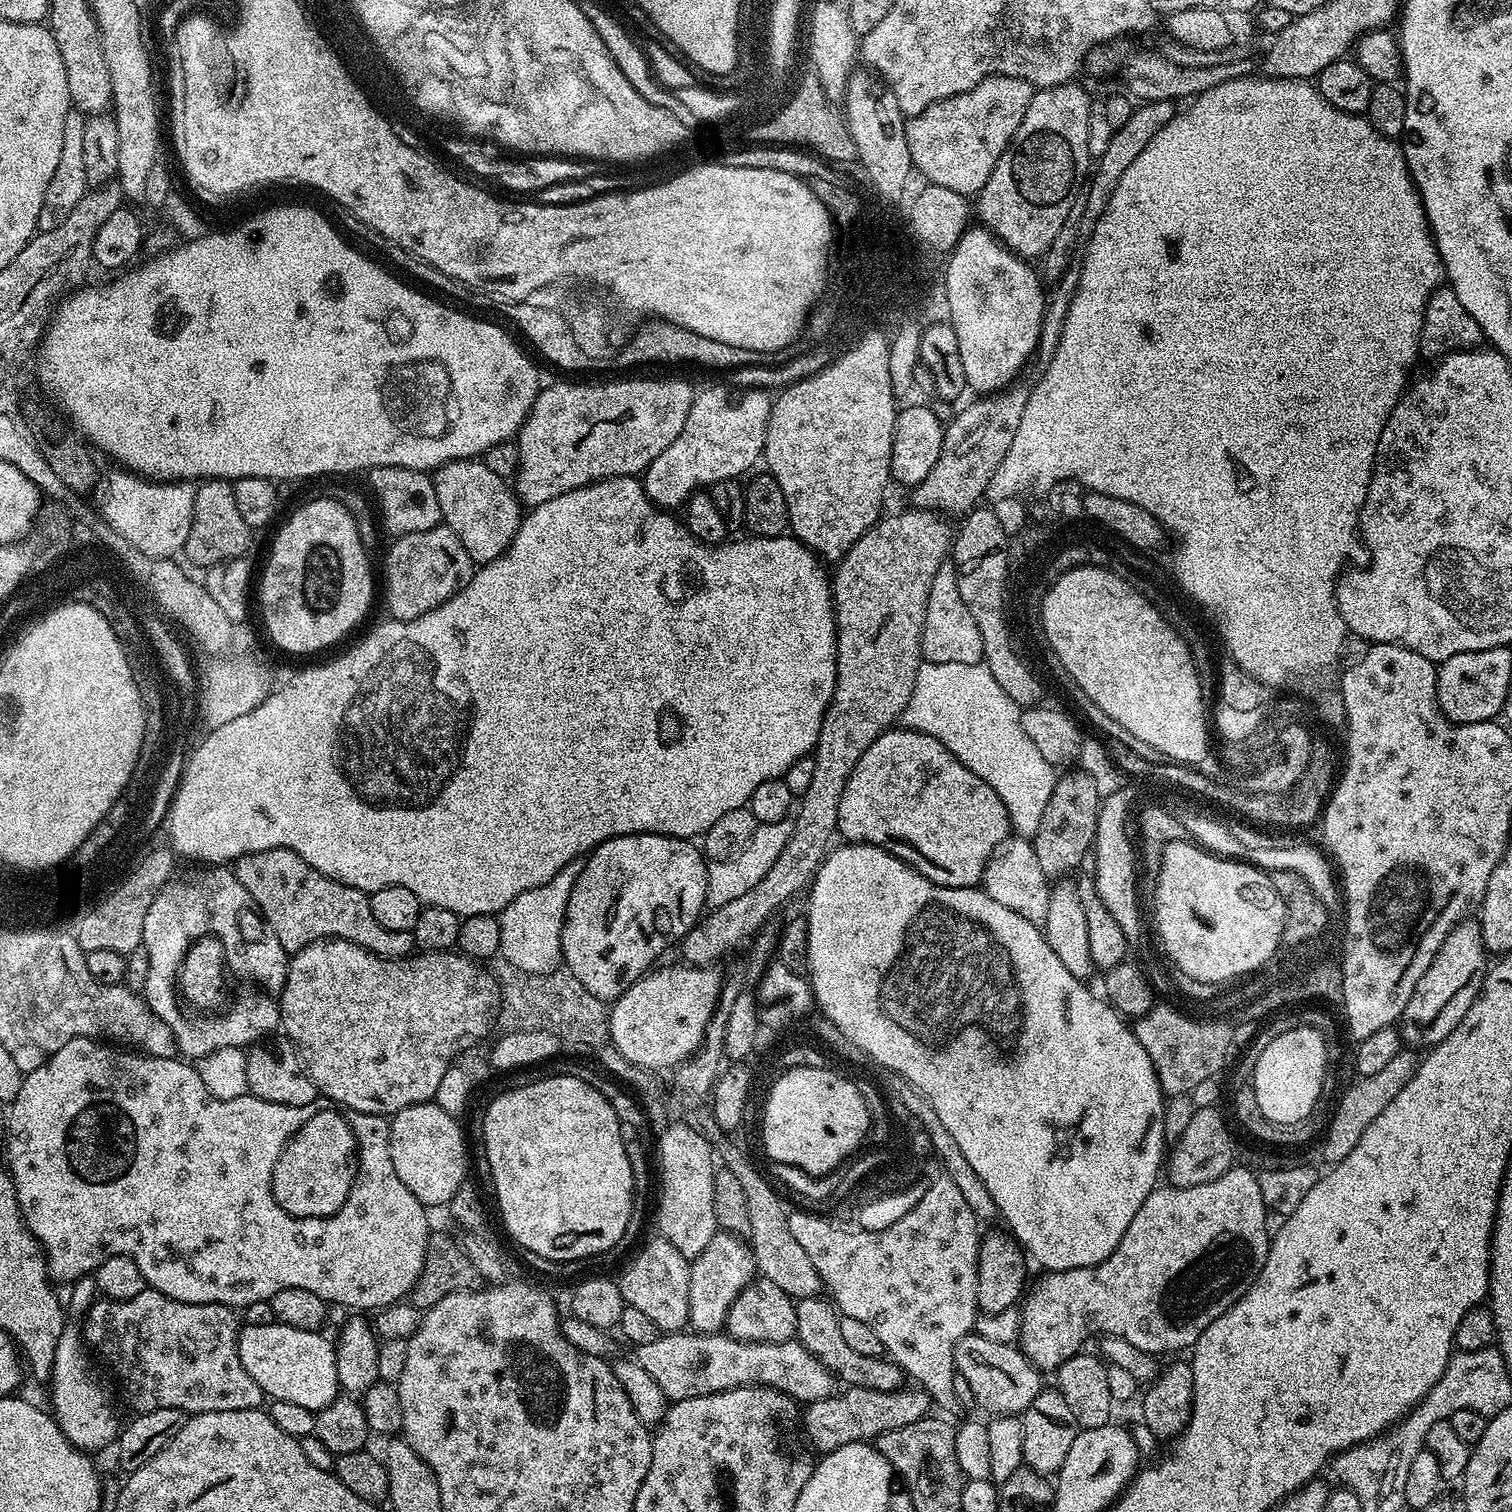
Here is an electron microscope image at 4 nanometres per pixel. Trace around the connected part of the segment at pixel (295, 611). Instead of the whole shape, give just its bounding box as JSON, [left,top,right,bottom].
[258,498,372,652]

